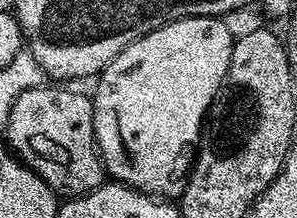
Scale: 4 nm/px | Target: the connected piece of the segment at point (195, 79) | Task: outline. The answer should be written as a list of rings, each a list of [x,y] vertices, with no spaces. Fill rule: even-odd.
[[[212,16],[182,18],[165,24],[129,44],[98,75],[91,103],[95,146],[103,160],[104,171],[114,181],[163,200],[182,195],[191,172],[193,147],[201,137],[205,115],[218,96],[229,68],[233,33],[223,22],[226,21],[222,17]]]

